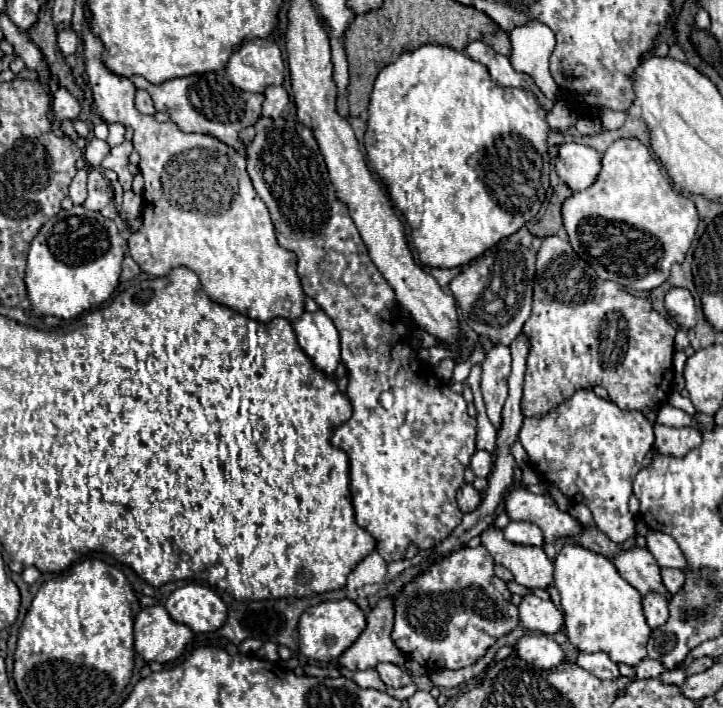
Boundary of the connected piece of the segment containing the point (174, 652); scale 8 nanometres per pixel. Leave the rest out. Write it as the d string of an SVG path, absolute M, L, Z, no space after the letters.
M164 606L142 608L134 620L134 648L146 662L170 662L180 658L194 640L190 626L172 620Z

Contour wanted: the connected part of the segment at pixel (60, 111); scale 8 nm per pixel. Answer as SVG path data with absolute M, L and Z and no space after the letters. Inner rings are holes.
M60 88L54 92L52 110L60 120L76 120L82 112L82 104L66 88Z

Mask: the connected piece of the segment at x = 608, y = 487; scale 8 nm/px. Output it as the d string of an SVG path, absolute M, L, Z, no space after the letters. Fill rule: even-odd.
M578 390L566 402L554 406L540 418L524 418L518 434L530 464L538 470L540 478L554 484L572 502L590 508L596 526L616 544L634 536L634 516L628 510L628 498L632 494L632 480L642 468L644 456L654 448L652 422L636 410L622 410L614 402L598 398L592 390Z

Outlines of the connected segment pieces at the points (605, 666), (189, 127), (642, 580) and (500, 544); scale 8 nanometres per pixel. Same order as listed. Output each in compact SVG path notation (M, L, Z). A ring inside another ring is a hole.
M580 652L576 658L576 664L588 672L592 672L596 678L600 680L612 680L618 678L620 672L616 668L616 664L608 658L608 654L604 652L596 652L596 654L588 654L588 652Z
M208 72L208 74L194 74L184 78L174 78L162 84L150 84L144 78L132 78L136 88L144 88L150 92L154 106L158 112L164 112L170 116L172 122L178 124L184 132L206 132L214 138L222 140L228 146L234 146L244 156L244 144L238 142L238 132L246 126L252 126L254 120L262 112L262 100L264 96L260 92L244 92L232 82L220 74L220 72Z
M634 546L630 550L620 550L612 558L612 564L620 572L620 576L630 582L642 596L648 594L648 590L664 590L660 566L646 548Z
M490 526L482 532L482 544L492 558L506 566L514 580L524 588L550 588L554 584L554 562L536 546L516 546L506 542L502 532Z

